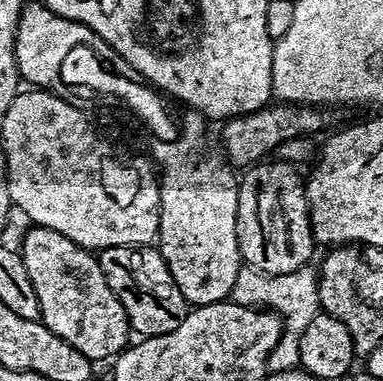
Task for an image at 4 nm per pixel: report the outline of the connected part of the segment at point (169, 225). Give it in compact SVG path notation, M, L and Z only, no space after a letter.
M190 114L186 125L181 125L178 138L173 143L159 147L158 152L159 158L166 163L166 169L160 172L158 189L160 214L156 247L161 252L180 294L184 294L187 305L190 306L223 303L231 295L240 269L236 234L236 210L238 209L236 176L229 172L231 169L221 159L220 161L197 160L196 157L190 156L202 144L202 123L204 120L201 115Z

